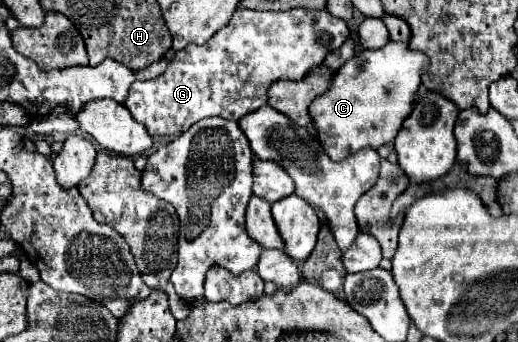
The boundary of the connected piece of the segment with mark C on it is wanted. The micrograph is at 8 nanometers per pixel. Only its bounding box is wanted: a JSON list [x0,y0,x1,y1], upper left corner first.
[309,41,429,161]

